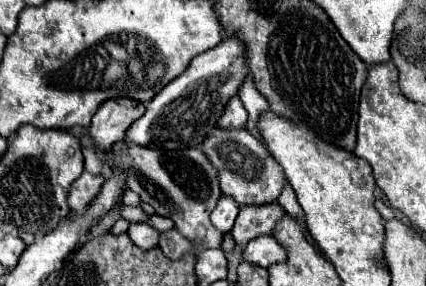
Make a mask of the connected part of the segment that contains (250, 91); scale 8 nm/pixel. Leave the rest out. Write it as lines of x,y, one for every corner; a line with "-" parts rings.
247,76
247,80
243,83
241,91
239,91
239,99
243,101
245,109
249,111
249,121
247,121
247,129
257,137
259,137
259,131
257,131
257,117
261,115
261,111
269,109
267,105
267,99
261,97
261,93
255,89
255,83
253,83
253,77

